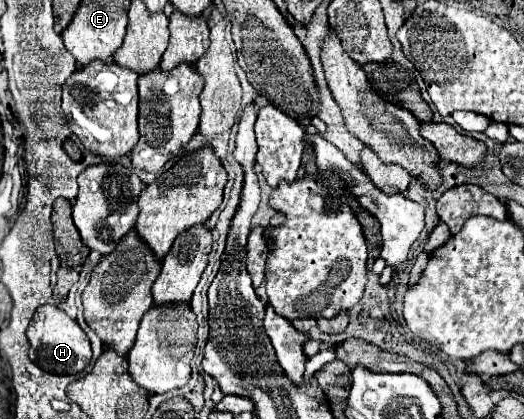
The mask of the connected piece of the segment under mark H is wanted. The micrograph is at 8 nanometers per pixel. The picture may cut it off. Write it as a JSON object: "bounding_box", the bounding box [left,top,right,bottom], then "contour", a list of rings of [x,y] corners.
{"bounding_box":[27,305,91,375],"contour":[[[43,305],[39,307],[39,311],[35,311],[31,325],[27,329],[27,337],[31,343],[31,351],[29,351],[31,361],[49,373],[73,375],[83,371],[91,361],[91,343],[85,331],[79,327],[77,321],[73,321],[65,311],[61,311],[55,305]]]}

